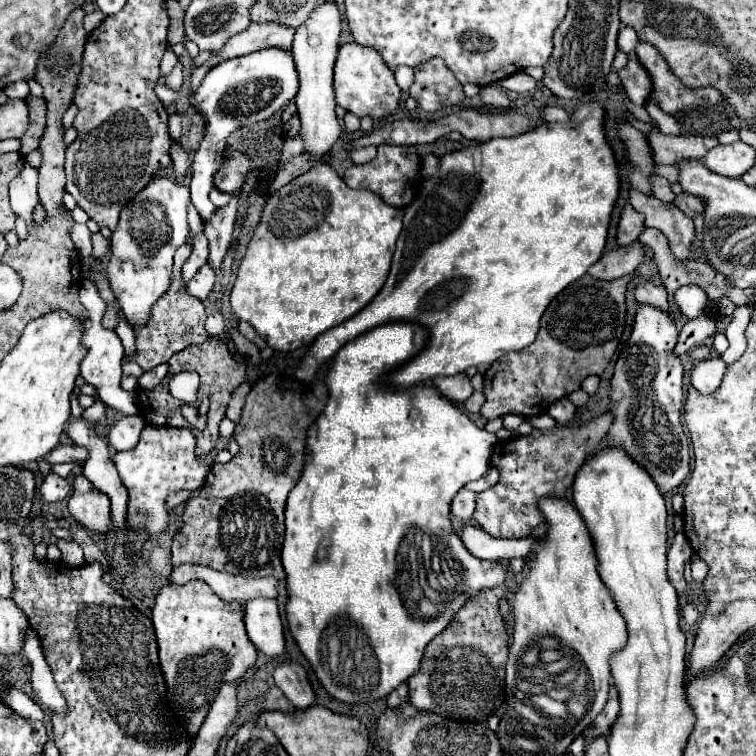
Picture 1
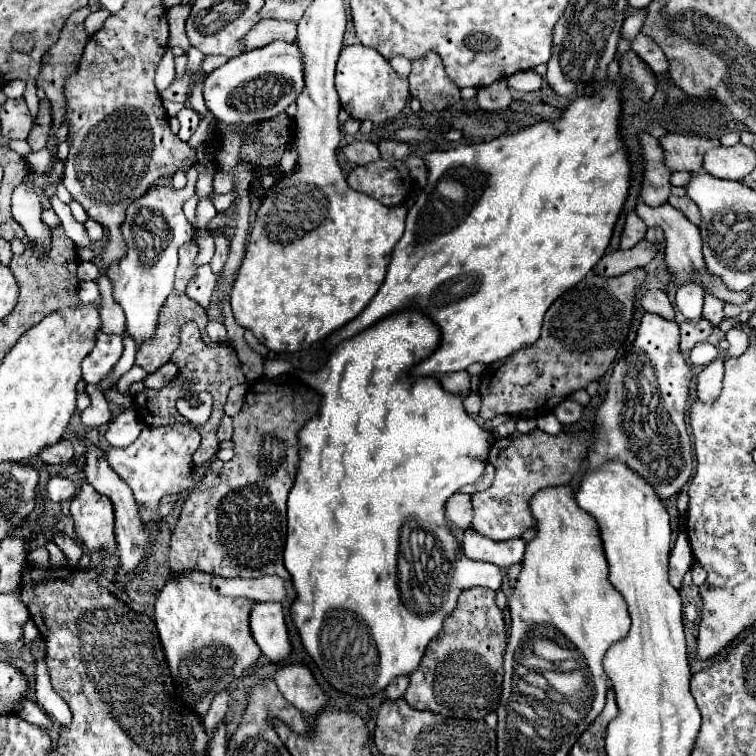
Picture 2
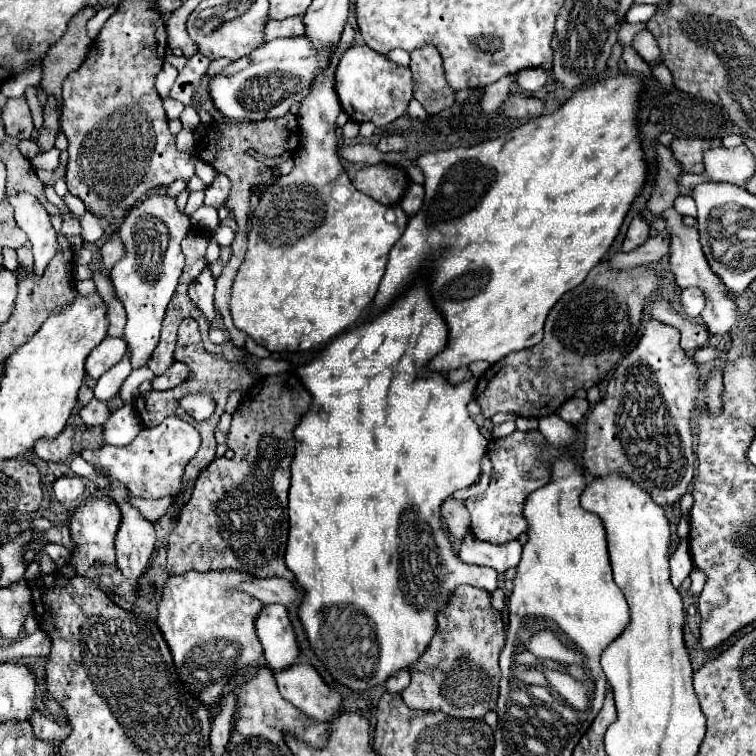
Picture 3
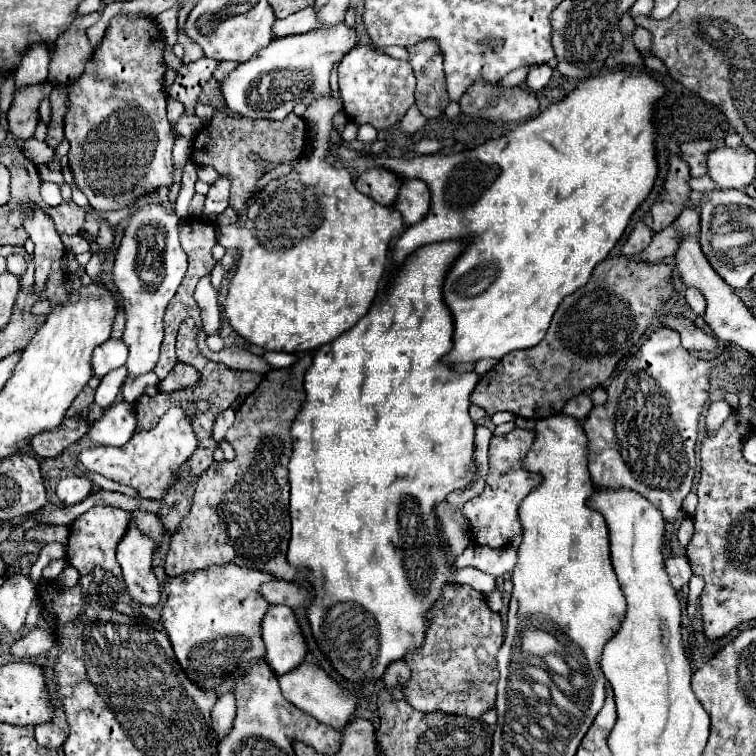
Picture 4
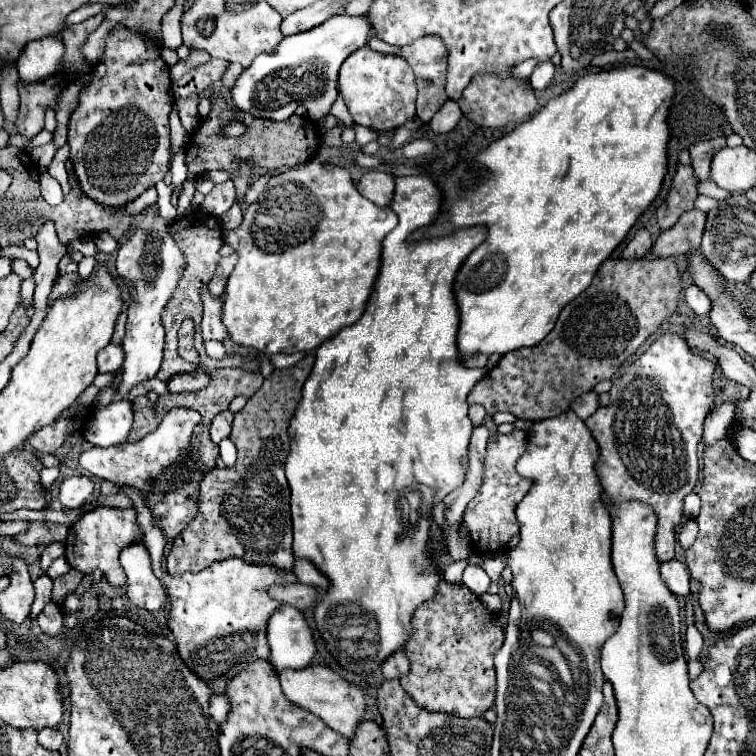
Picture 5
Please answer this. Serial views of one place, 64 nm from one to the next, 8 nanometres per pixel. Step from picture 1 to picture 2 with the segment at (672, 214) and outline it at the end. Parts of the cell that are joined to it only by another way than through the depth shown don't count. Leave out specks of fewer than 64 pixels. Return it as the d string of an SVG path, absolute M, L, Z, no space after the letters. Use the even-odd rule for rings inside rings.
M638 200L636 204L636 214L648 224L648 226L660 226L664 230L664 236L666 236L666 250L664 250L664 256L666 256L666 264L668 268L672 268L676 272L676 278L678 278L678 284L686 284L692 276L692 270L700 270L704 268L704 260L702 260L702 240L700 240L700 230L674 206L670 204L662 204L658 208L652 208L648 204L644 204L642 200Z

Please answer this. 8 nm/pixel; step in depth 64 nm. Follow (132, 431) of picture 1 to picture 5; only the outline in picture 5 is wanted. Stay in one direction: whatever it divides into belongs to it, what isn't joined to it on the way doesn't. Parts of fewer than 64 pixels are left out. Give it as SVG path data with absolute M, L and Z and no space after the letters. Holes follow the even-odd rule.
M116 400L106 408L96 408L86 422L84 438L92 446L116 446L124 444L132 428L132 404L128 400Z

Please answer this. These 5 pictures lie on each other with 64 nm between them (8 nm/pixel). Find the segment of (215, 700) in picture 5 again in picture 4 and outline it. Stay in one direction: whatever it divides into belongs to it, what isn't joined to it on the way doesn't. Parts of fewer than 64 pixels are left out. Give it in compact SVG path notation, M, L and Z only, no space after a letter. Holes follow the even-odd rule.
M220 696L220 700L212 708L212 728L218 736L218 740L228 736L234 716L236 716L236 700L228 700L228 696L226 698Z

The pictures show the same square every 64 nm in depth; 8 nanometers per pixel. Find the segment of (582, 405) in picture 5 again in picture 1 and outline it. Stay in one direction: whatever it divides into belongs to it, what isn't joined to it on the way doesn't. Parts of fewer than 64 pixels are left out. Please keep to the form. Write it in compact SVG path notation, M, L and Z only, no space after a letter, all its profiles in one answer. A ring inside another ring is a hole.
M560 398L556 404L552 404L552 408L548 410L548 414L558 422L558 424L568 424L574 418L576 406L568 400L568 398Z

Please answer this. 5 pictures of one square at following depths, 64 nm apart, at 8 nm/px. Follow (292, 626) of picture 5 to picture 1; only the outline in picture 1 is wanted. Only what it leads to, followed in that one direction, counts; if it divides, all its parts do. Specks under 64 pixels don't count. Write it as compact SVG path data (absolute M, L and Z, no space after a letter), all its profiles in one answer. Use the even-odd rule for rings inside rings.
M248 600L244 604L244 626L256 650L272 658L284 652L284 632L276 600Z

